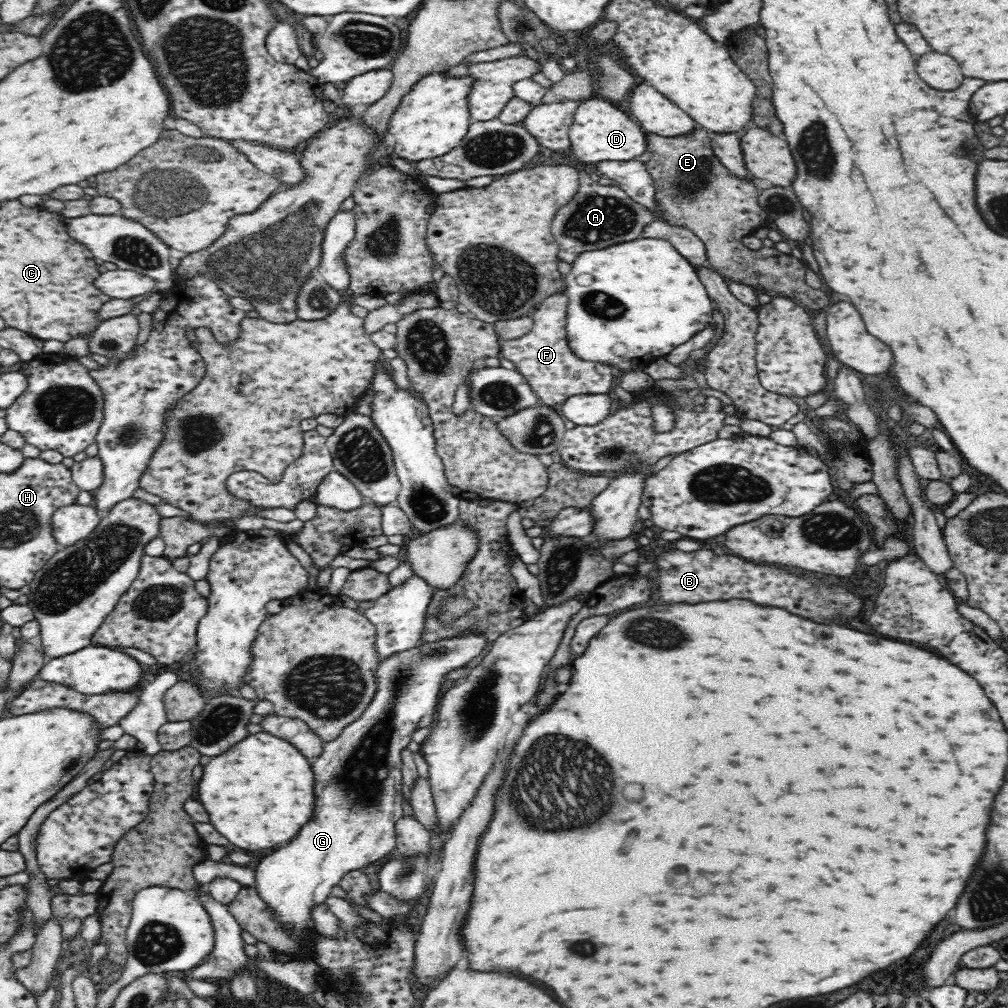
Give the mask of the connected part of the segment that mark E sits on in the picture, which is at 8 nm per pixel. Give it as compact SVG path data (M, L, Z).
M694 130L690 134L682 134L682 136L672 138L654 133L646 133L645 135L647 151L652 152L652 156L645 163L645 167L653 178L655 186L657 216L672 226L680 226L696 233L696 236L699 236L705 244L707 262L711 265L711 268L720 272L720 276L723 276L724 279L731 278L734 282L747 284L758 291L767 290L779 293L781 296L786 296L810 310L821 311L828 307L826 306L828 296L820 289L810 287L804 281L807 269L805 262L792 257L792 255L780 252L780 268L760 268L758 260L764 260L764 258L758 258L760 252L750 252L748 248L744 250L744 246L738 246L737 242L740 242L742 237L750 235L754 228L765 226L769 222L769 218L766 211L758 204L761 187L752 183L750 179L736 177L731 170L728 170L718 160L709 143L711 134Z

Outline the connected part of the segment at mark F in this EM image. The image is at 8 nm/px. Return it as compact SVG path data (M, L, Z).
M565 291L544 298L530 313L533 327L530 334L518 340L501 340L500 358L509 360L516 365L516 371L528 381L531 389L539 399L539 404L550 408L559 408L573 395L580 393L612 393L616 373L614 369L602 363L592 363L580 359L568 347L566 337L566 311L568 297Z

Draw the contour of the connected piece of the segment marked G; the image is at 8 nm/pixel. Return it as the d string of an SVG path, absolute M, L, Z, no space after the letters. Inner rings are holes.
M464 632L460 636L450 636L450 638L442 638L442 640L434 640L434 642L419 642L418 645L410 650L402 650L402 652L396 652L394 656L386 658L386 660L379 660L378 668L378 682L376 682L376 694L372 698L370 704L366 707L366 710L362 713L362 716L352 722L348 728L344 728L344 732L340 733L340 736L336 737L336 740L332 742L326 742L324 744L324 750L322 754L314 760L312 764L312 770L314 770L314 814L312 814L312 820L308 824L304 824L304 828L296 834L296 838L286 846L286 848L280 848L276 850L274 854L266 855L266 858L262 858L257 861L257 866L255 868L256 872L256 882L255 887L259 897L269 906L269 910L273 914L273 918L277 920L281 926L283 926L284 932L289 932L289 934L294 934L299 938L299 940L304 940L306 935L304 932L315 932L314 919L312 919L312 908L318 906L318 904L324 904L326 898L330 896L330 890L340 883L340 880L350 872L351 870L360 870L360 868L369 865L371 862L376 862L380 858L384 858L386 854L390 854L392 850L397 848L396 836L396 824L400 820L400 817L404 815L404 810L402 809L402 800L404 799L402 795L402 757L401 752L403 748L406 748L410 741L412 740L412 733L418 728L426 728L434 722L434 712L436 712L438 704L438 696L440 696L440 686L445 681L445 676L456 670L457 668L463 667L466 663L477 661L477 656L485 649L486 639L483 634L479 632Z

